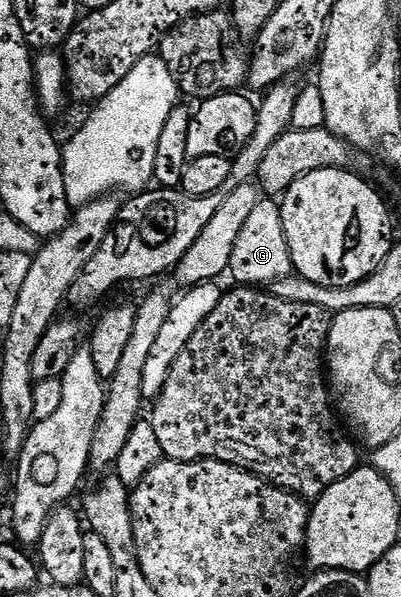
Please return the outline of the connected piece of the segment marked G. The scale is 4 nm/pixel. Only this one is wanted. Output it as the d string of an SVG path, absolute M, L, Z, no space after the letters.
M274 198L259 199L256 210L252 210L252 215L245 220L240 230L240 238L236 238L236 246L232 246L228 276L238 286L272 286L293 272L292 254L284 234L282 205Z

